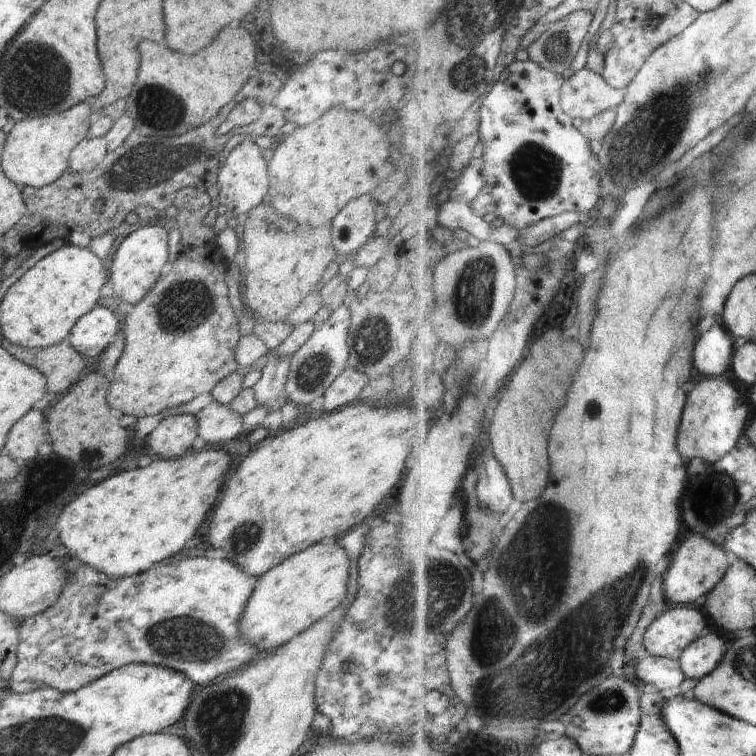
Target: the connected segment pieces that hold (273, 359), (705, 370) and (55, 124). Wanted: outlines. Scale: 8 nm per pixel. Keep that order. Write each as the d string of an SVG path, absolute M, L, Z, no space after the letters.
M275 349L270 350L266 357L268 360L260 370L260 379L252 389L259 406L264 406L270 411L278 410L289 402L285 384L289 375L290 357L278 356Z
M714 326L698 340L694 362L704 376L722 376L734 362L732 334L722 326Z
M84 102L54 116L15 122L7 133L1 154L2 172L21 187L42 188L58 180L69 168L72 149L87 135L91 112L91 108Z

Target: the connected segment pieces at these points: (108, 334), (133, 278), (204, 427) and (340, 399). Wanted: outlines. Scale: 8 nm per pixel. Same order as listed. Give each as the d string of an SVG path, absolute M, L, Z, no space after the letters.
M96 305L74 324L66 342L88 362L95 362L112 344L114 335L122 328L120 325L116 312Z
M154 221L131 233L118 246L112 265L109 267L109 280L112 282L114 297L121 305L138 304L154 288L160 278L161 271L168 264L168 233L169 231Z
M216 401L205 406L195 414L198 424L198 434L208 444L222 447L224 442L246 434L243 428L243 418L229 406Z
M347 366L323 394L323 410L326 413L331 413L346 405L359 402L361 392L370 381L371 379L368 376L364 376L364 374L360 374L360 372L356 372Z

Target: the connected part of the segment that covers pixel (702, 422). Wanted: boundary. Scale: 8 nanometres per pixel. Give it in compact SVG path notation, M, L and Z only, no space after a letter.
M706 378L702 384L690 392L690 402L686 406L682 434L678 436L678 448L684 458L706 458L708 462L718 462L728 456L738 440L744 436L750 416L750 404L744 400L740 388L726 378Z

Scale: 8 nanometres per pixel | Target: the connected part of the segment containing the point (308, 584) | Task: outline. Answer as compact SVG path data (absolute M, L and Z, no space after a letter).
M337 542L315 544L267 570L262 576L258 577L254 592L250 594L250 598L246 602L246 608L240 616L238 632L240 632L242 640L252 642L256 648L260 648L262 653L271 652L293 639L297 634L304 632L322 618L326 618L345 599L349 570L350 558L348 558L346 550Z

